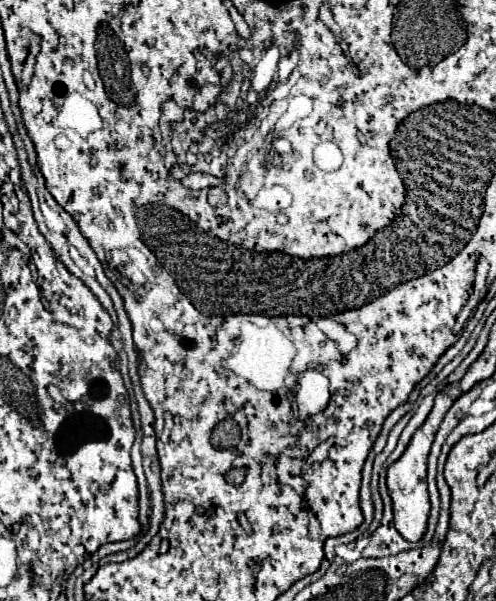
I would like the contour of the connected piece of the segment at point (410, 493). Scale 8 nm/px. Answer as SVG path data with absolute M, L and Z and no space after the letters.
M442 390L435 397L435 402L436 404L434 404L432 412L428 414L426 422L414 432L404 454L388 468L388 492L392 496L392 506L394 506L394 524L396 524L396 530L402 534L402 538L406 538L408 542L418 542L426 532L426 520L428 520L428 512L430 512L426 460L430 454L430 446L434 442L436 430L440 428L440 422L444 418L446 410L450 409L454 400Z

